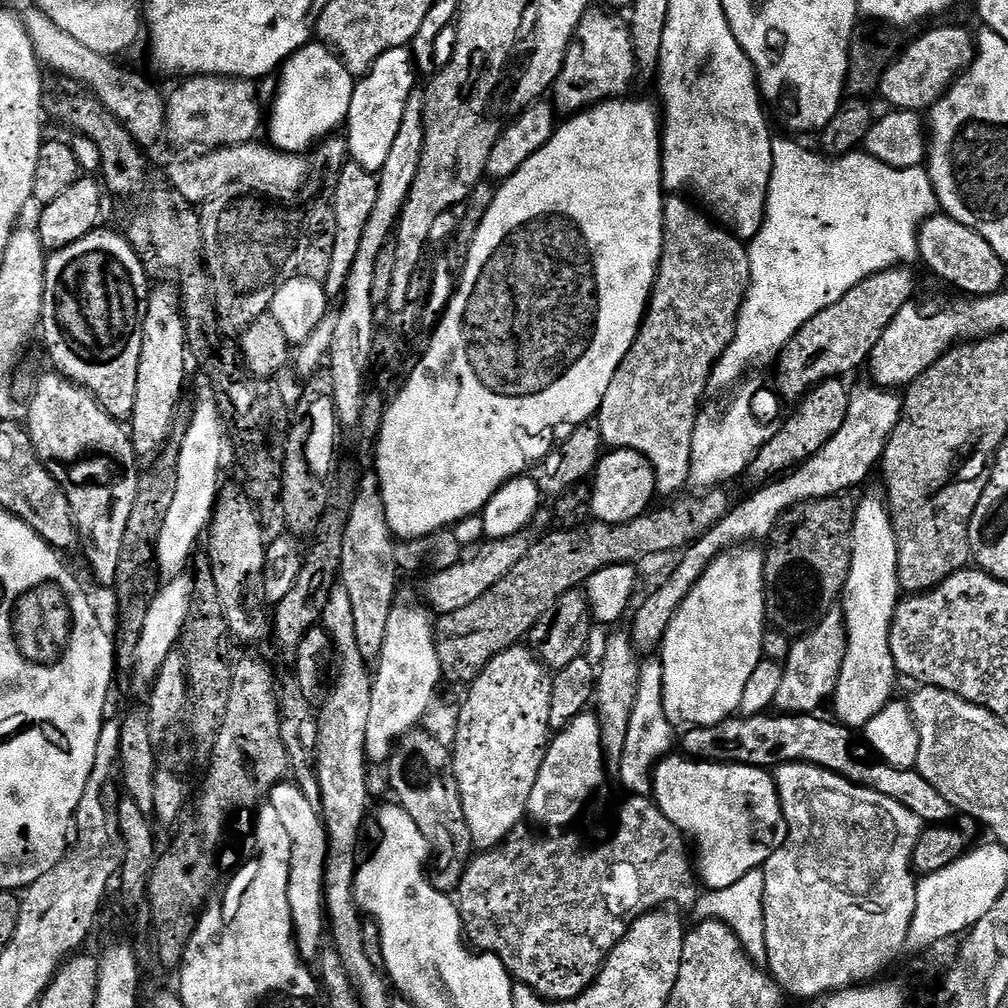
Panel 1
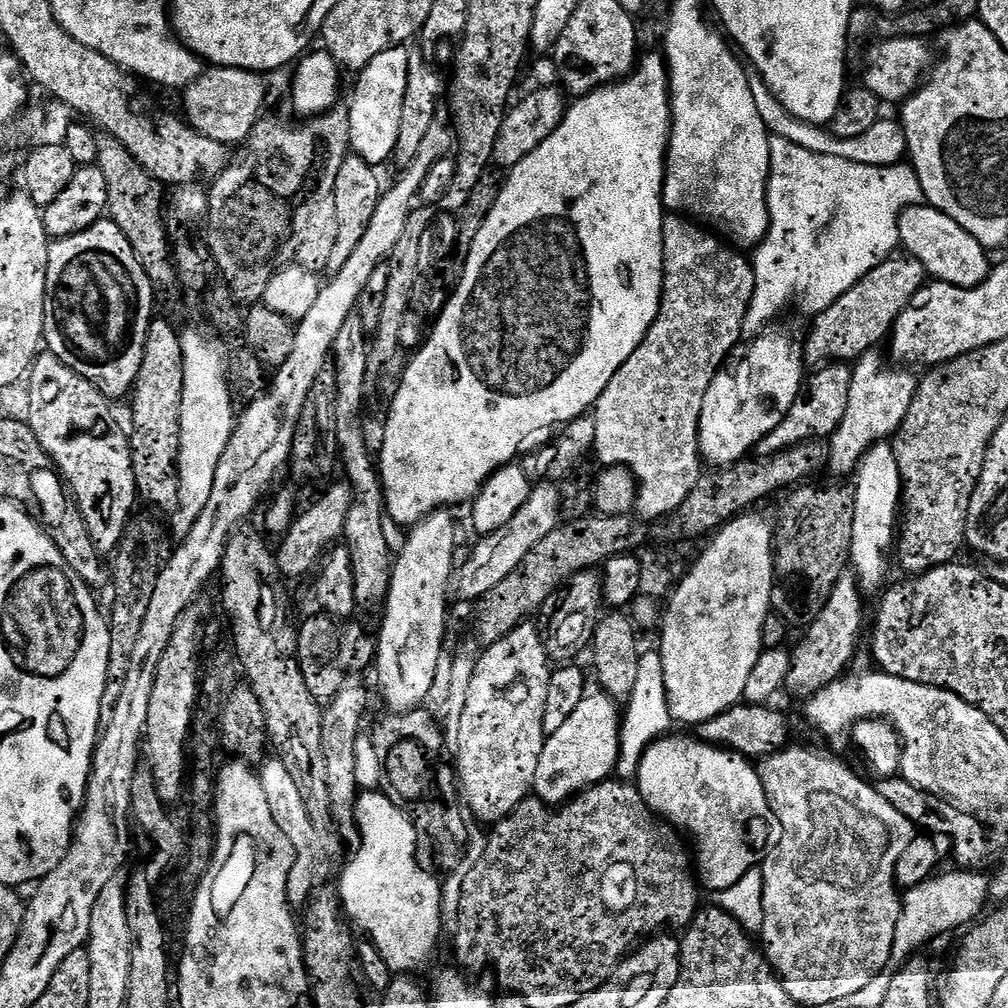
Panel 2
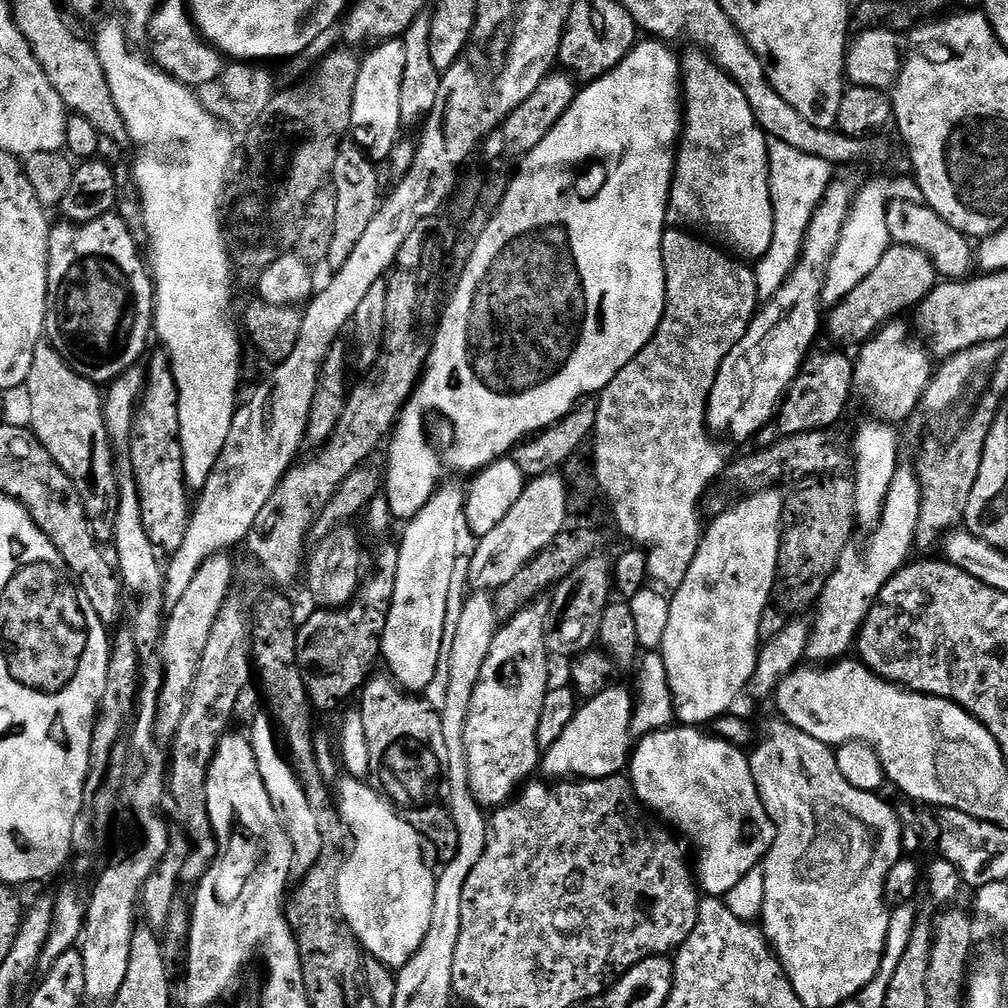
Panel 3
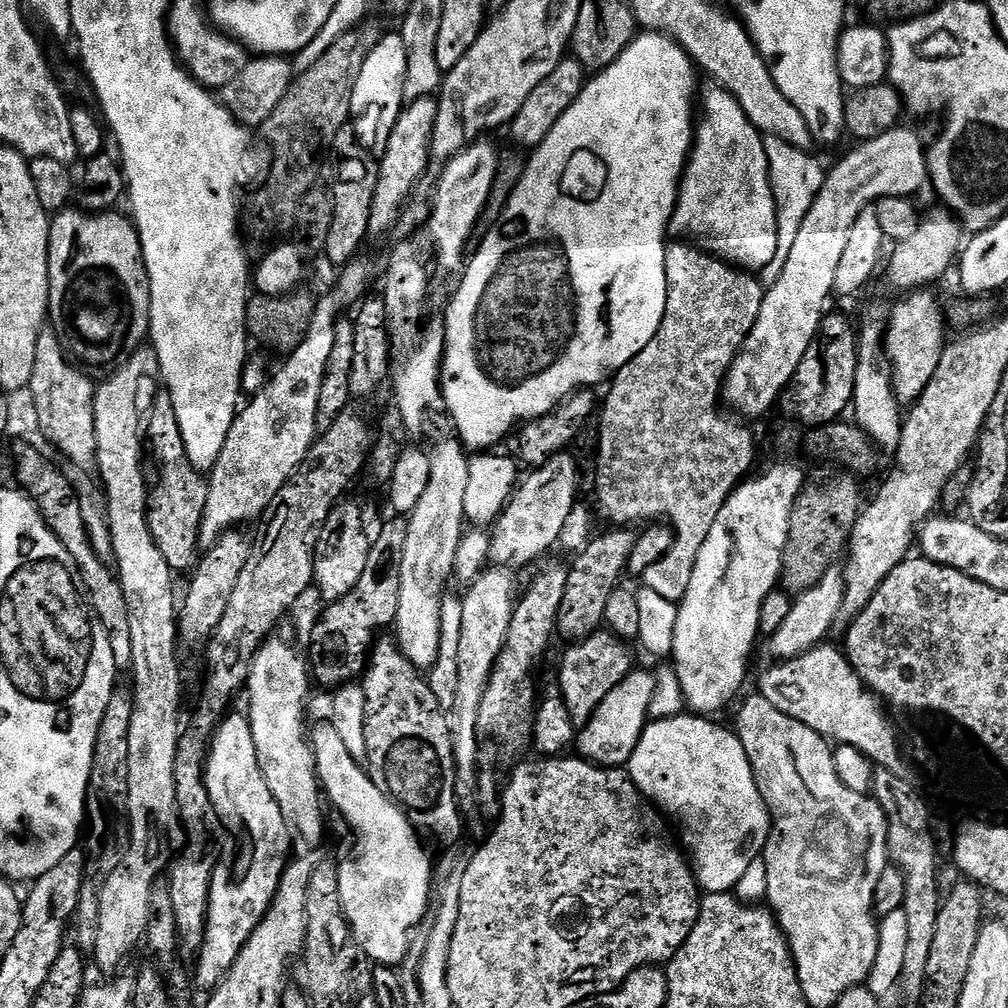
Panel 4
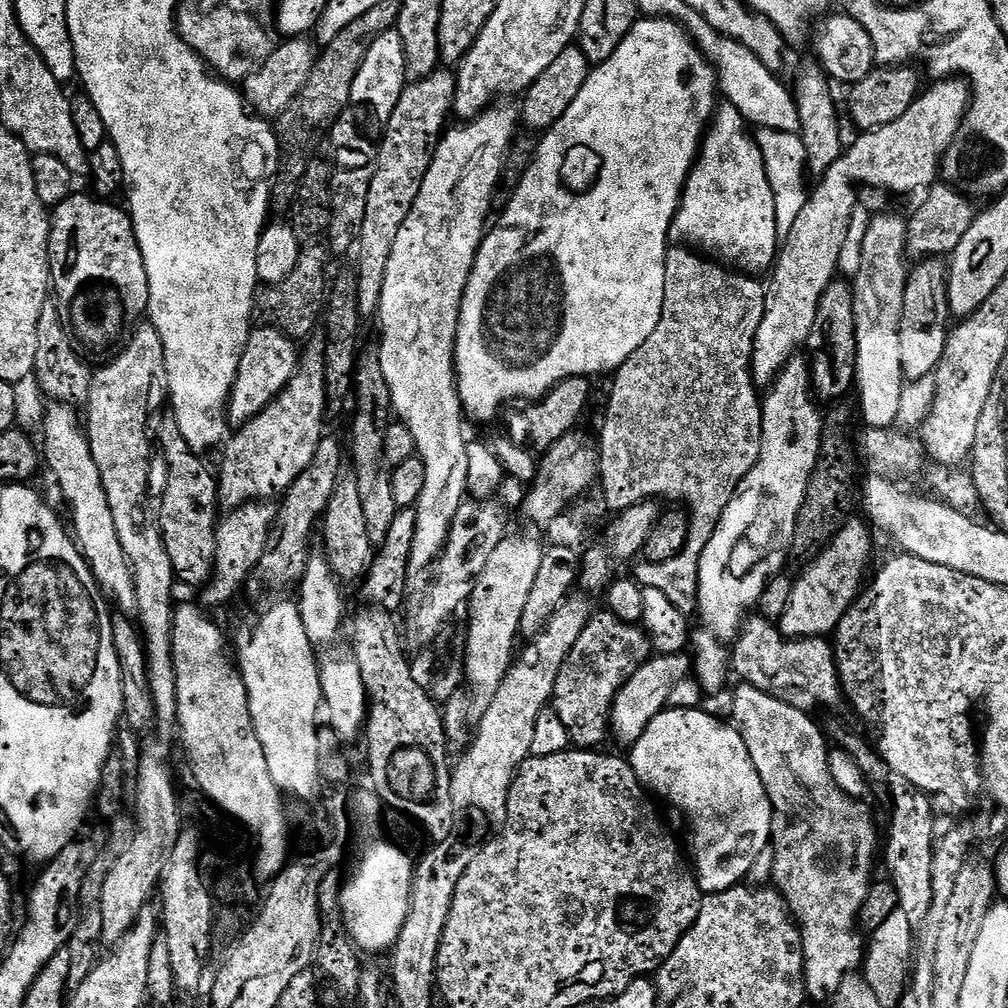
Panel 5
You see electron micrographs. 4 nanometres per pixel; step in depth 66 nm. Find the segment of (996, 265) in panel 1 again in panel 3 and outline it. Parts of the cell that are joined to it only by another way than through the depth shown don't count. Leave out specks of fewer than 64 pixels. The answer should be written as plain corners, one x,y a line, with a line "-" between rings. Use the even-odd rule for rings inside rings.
893,200
886,210
886,226
890,230
892,244
914,246
930,258
937,273
945,281
962,280
974,272
974,244
963,232
954,230
927,204
914,200

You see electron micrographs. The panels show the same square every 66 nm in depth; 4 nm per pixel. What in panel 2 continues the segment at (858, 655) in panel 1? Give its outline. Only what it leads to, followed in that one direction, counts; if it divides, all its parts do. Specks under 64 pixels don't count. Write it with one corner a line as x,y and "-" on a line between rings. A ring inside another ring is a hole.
891,443
876,444
865,454
855,473
854,487
856,497
850,564
853,569
856,567
854,575
861,589
868,594
879,593
885,587
884,579
888,576
888,551
891,548
893,551
898,536
898,513
902,508
900,471
896,449

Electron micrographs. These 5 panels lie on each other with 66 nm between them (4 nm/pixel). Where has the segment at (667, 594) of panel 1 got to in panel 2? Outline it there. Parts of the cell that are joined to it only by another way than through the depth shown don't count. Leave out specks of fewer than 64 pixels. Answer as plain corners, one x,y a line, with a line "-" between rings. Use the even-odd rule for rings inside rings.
876,350
868,352
855,361
852,368
850,402
846,402
846,418
842,418
838,430
830,438
828,447
827,471
836,475
833,477
851,477
859,469
865,454
876,444
885,443
889,438
895,437
906,414
910,414
910,402
914,402
917,377
912,377
908,373
911,371
903,367
893,366
887,359
884,361
878,353

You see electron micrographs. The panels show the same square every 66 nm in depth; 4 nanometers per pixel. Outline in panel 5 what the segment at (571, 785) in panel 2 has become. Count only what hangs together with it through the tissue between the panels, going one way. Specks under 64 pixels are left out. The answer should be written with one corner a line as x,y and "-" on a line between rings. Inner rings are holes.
677,654
674,656
653,655
648,661
633,674
618,690
616,701
612,703
612,715
610,717
610,736
620,744
631,746
642,738
646,726
658,713
669,707
668,698
672,688
680,680
685,679
690,672
690,660
687,655

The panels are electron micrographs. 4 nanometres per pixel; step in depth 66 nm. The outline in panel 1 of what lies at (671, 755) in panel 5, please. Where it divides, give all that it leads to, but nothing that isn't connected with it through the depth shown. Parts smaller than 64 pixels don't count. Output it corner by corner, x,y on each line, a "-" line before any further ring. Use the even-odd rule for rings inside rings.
672,754
656,765
652,773
652,792
660,812
666,814
666,818
670,818
676,829
694,845
694,868
705,889
734,886
738,878
763,869
770,854
784,841
784,807
780,805
780,791
771,771
741,764
697,762

